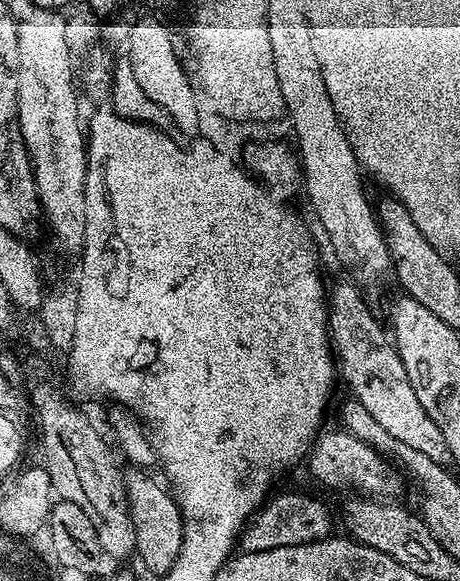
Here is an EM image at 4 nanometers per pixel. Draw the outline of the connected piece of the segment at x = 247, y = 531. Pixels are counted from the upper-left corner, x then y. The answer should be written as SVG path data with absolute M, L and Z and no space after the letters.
M280 494L269 497L264 505L248 519L240 531L238 546L245 554L266 552L270 548L297 546L303 542L319 542L333 533L334 518L328 515L328 506L308 494Z

